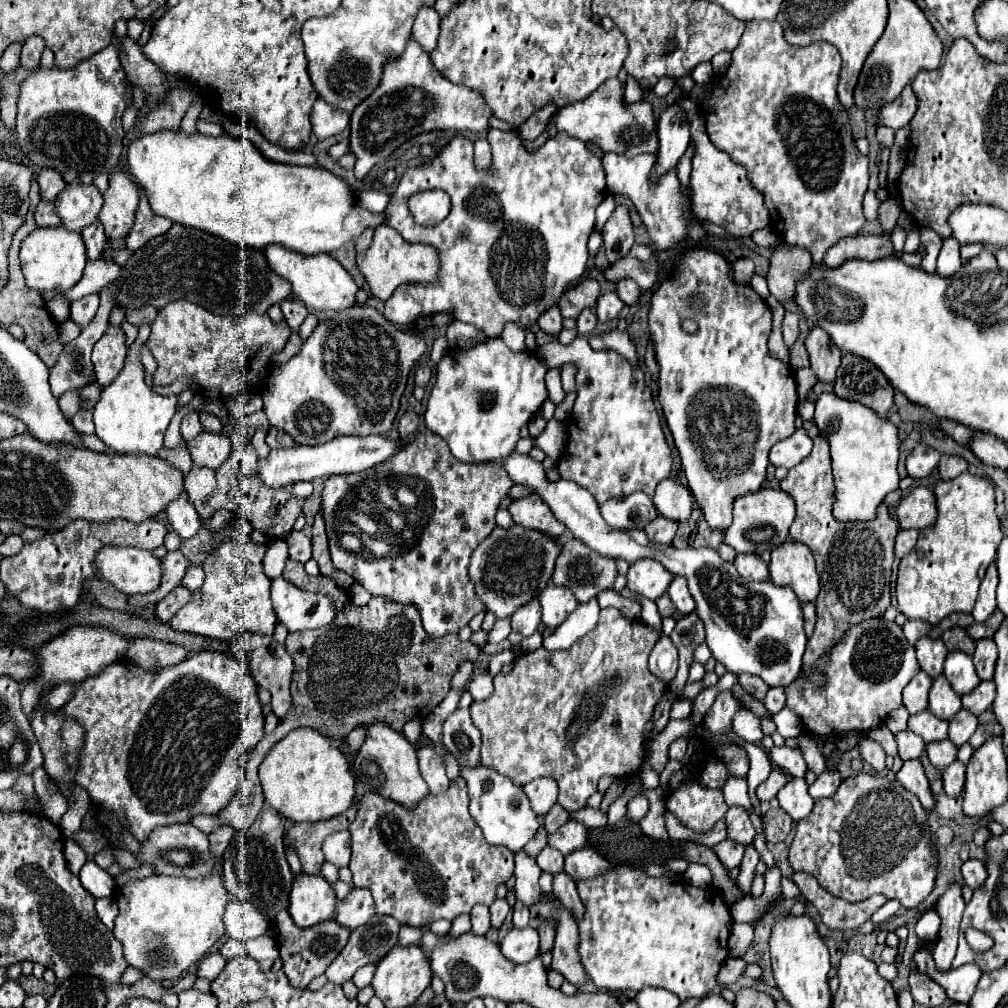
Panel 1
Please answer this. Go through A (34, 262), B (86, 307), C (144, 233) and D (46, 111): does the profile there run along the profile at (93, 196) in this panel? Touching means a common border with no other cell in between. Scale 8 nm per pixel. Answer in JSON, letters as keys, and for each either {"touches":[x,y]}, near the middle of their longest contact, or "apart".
{"A":{"touches":[69,229]},"B":"apart","C":"apart","D":{"touches":[79,182]}}

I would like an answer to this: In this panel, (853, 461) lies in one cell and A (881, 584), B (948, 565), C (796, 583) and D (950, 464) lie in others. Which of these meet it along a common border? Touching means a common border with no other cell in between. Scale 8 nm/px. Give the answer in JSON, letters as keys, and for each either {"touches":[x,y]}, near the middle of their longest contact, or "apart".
{"A":{"touches":[834,486]},"B":"apart","C":"apart","D":"apart"}

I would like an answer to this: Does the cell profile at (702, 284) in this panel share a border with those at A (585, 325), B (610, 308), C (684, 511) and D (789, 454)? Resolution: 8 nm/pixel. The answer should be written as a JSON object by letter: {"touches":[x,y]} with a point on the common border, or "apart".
{"A":"apart","B":"apart","C":{"touches":[691,492]},"D":{"touches":[778,442]}}

